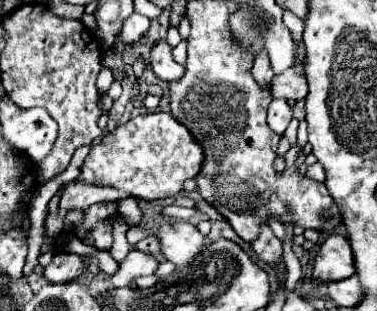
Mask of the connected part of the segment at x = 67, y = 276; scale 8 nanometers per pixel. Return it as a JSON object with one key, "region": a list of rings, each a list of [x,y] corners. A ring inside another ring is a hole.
{"region":[[[57,254],[53,256],[53,260],[45,266],[45,278],[47,282],[55,282],[55,284],[65,284],[65,282],[73,282],[75,278],[81,276],[83,272],[83,260],[77,254]]]}

